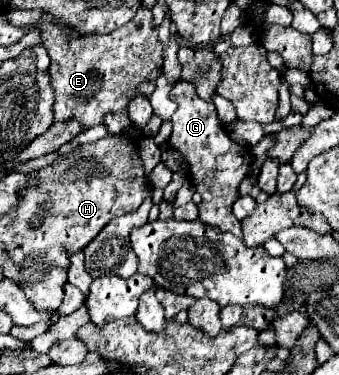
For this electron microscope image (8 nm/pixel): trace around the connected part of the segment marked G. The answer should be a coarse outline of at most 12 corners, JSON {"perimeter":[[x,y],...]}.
{"perimeter":[[192,82],[174,84],[168,144],[202,196],[200,220],[242,238],[232,214],[252,154]]}

